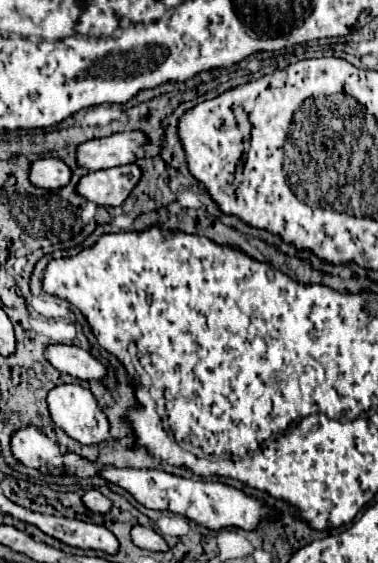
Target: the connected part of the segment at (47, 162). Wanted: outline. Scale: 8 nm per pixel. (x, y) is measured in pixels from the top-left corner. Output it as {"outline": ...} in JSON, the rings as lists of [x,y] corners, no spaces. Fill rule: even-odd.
{"outline":[[[40,157],[30,163],[30,181],[42,189],[60,189],[70,181],[70,169],[62,159]]]}

